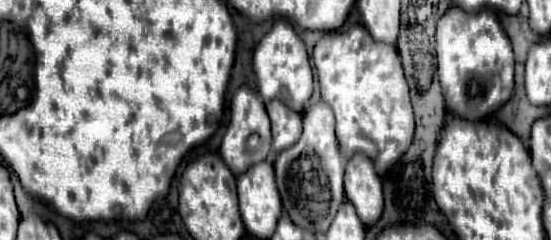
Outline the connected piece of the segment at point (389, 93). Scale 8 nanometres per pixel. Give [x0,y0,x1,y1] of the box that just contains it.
[314,24,414,174]

